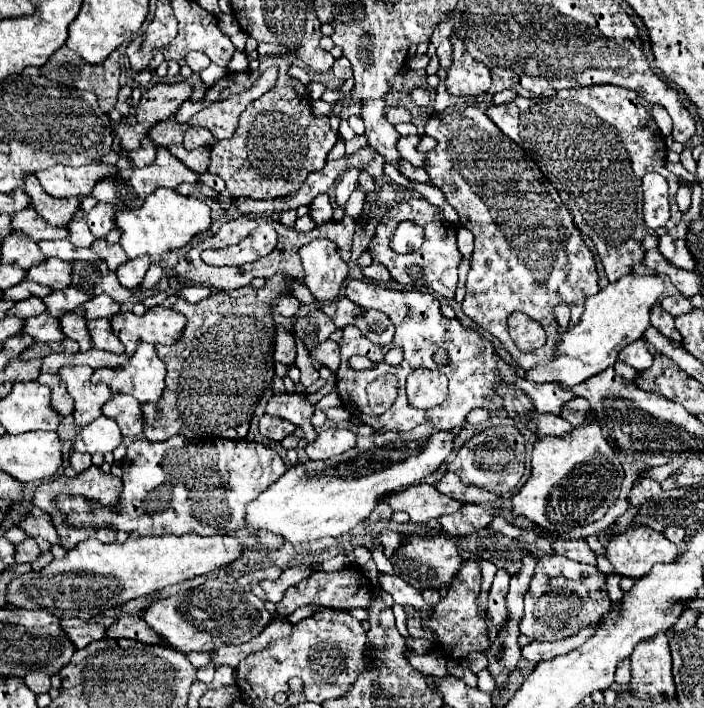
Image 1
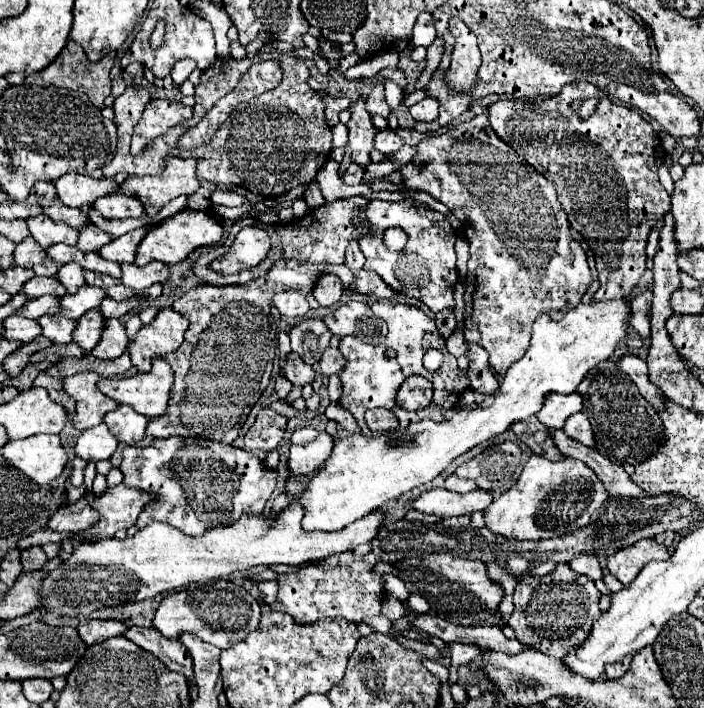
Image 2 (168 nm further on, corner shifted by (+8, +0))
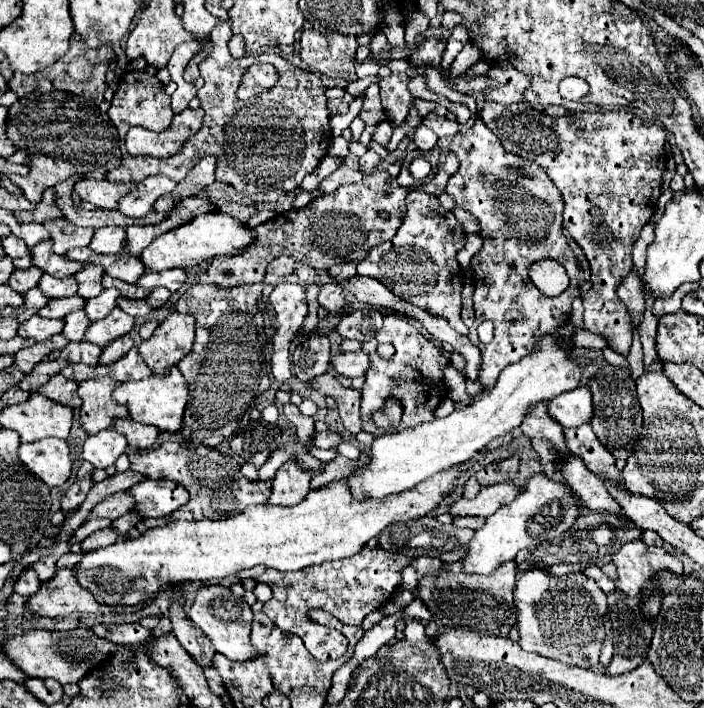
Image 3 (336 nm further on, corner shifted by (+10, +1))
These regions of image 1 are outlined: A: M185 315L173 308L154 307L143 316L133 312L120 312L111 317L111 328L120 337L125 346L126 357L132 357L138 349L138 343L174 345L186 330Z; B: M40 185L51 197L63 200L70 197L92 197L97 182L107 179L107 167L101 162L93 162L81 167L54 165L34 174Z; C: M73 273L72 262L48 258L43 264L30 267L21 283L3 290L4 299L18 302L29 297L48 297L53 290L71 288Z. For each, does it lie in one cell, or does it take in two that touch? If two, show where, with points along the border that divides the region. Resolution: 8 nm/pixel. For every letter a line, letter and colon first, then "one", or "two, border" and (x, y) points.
A: one
B: one
C: two, border (26, 278), (40, 283), (54, 289)

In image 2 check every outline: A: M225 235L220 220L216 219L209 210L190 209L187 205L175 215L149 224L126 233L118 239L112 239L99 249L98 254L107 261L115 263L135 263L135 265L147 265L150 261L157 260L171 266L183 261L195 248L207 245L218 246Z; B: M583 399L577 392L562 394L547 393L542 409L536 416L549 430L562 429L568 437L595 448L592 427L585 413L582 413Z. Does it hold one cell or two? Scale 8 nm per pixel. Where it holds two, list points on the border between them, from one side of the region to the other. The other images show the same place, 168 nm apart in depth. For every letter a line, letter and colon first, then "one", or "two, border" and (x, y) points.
A: two, border (146, 227), (144, 235), (135, 247), (134, 262)
B: two, border (581, 412), (572, 413), (564, 421), (563, 427)

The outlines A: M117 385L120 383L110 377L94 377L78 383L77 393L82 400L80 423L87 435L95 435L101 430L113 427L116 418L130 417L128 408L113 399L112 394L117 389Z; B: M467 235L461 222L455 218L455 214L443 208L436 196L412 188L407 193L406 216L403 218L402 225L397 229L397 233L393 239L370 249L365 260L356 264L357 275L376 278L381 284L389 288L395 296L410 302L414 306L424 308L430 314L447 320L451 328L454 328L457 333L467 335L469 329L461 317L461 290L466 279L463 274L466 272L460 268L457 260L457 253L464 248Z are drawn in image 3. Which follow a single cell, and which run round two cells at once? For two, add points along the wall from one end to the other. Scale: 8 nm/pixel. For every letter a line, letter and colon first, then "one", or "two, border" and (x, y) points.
A: one
B: one

